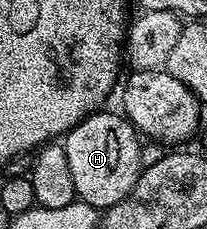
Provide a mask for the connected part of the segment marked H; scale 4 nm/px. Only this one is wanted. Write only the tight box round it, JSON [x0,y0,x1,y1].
[62,112,142,212]

